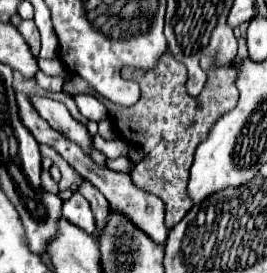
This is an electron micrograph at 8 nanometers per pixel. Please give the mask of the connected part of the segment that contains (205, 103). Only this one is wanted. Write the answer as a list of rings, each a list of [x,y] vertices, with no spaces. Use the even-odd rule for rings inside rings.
[[[167,50],[163,58],[159,58],[157,66],[151,70],[131,70],[125,68],[123,76],[127,80],[135,80],[141,86],[141,98],[131,108],[121,108],[109,100],[103,100],[101,94],[95,92],[95,98],[105,104],[109,118],[115,124],[117,136],[129,144],[143,148],[145,156],[131,172],[133,184],[141,190],[159,196],[165,202],[165,226],[171,228],[191,210],[191,198],[187,198],[187,182],[189,168],[193,162],[193,152],[203,136],[207,136],[209,126],[217,122],[231,106],[237,102],[237,86],[235,86],[235,62],[227,66],[207,68],[207,82],[201,96],[191,98],[185,92],[187,68],[179,64],[171,52]]]

